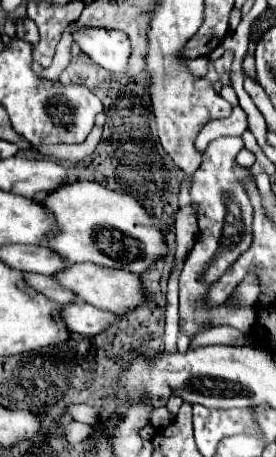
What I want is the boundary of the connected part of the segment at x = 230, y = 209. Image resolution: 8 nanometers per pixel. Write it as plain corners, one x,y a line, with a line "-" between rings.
240,136
216,138
202,154
202,166
194,172
192,204
198,212
198,242
194,244
182,276
180,276
180,328
186,336
198,334
204,326
234,326
242,330
254,330
258,322
256,306
238,306
232,298
218,306
206,304
208,288
220,280
220,276
246,252
252,244
252,218
254,210
250,198
242,186
246,178
244,168
236,164
236,154
244,148

